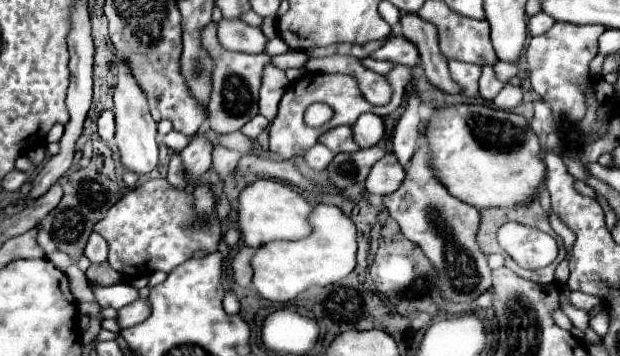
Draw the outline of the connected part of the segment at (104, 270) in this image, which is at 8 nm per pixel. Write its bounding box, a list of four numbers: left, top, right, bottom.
[85,262,123,286]

